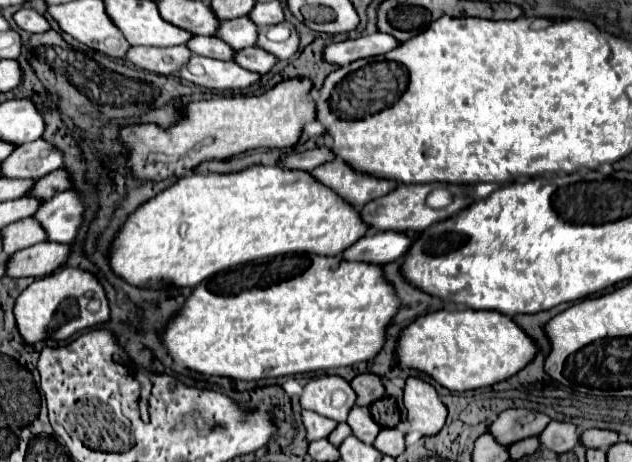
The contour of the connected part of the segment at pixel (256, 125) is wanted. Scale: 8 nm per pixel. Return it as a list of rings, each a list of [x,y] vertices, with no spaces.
[[[291,78],[277,84],[275,88],[267,90],[261,96],[233,96],[233,98],[221,96],[221,98],[191,102],[183,112],[181,120],[169,130],[161,130],[155,124],[139,124],[123,128],[121,140],[129,146],[127,166],[131,168],[133,176],[141,180],[165,180],[171,176],[185,176],[203,160],[225,160],[253,148],[293,148],[299,142],[305,124],[317,120],[317,108],[315,100],[311,98],[311,90],[313,82],[309,78]]]

